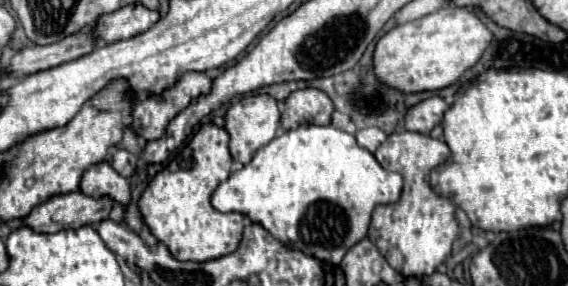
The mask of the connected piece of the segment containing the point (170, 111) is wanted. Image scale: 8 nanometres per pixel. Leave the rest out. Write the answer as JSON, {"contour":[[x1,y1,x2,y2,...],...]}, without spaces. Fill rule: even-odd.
{"contour":[[190,72,190,76,182,76,166,96,158,96,158,100,138,100,132,114,134,124,132,130,146,138,158,140,164,136,168,122,182,112,194,98,208,94,212,88,212,80,202,72]]}

